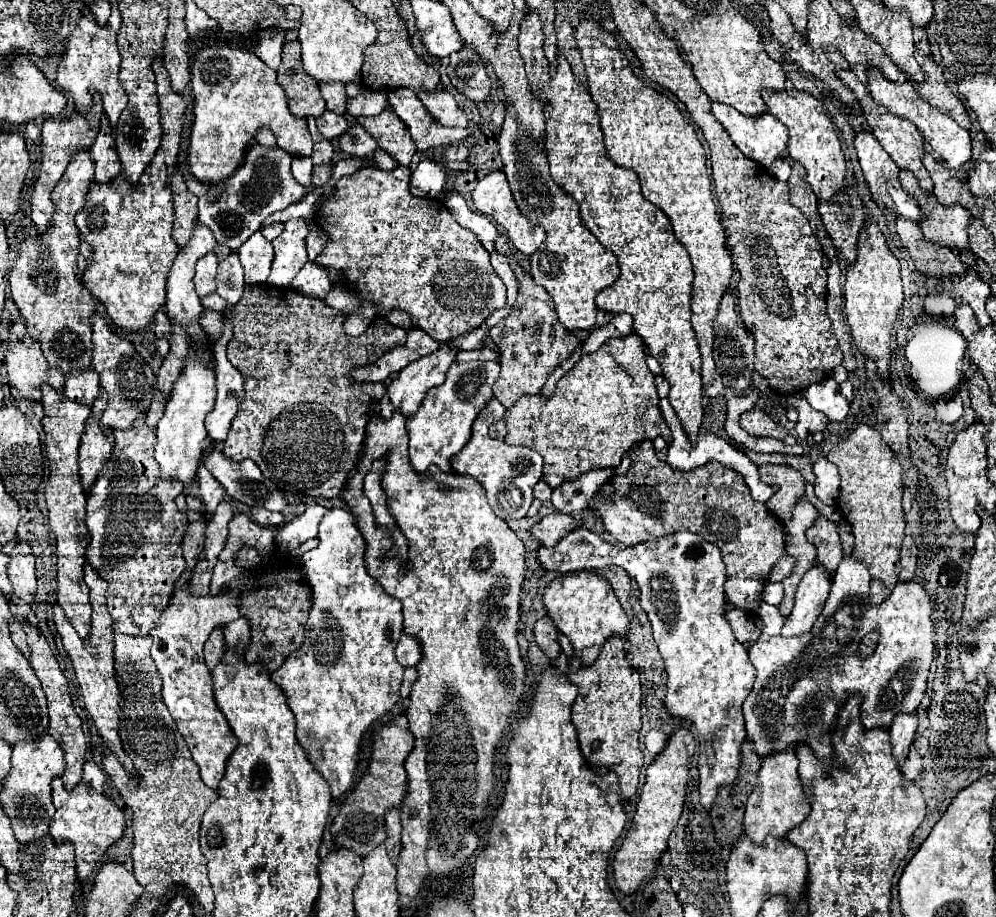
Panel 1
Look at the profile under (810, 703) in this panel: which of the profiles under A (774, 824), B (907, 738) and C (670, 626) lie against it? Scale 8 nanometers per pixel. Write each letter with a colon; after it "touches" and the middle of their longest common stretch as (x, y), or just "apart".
A: touches (778, 750)
B: touches (899, 713)
C: touches (749, 693)

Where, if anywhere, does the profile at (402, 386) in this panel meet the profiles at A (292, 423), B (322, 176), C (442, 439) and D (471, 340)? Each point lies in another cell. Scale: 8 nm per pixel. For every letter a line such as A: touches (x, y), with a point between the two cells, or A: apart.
A: touches (381, 399)
B: apart
C: touches (430, 388)
D: touches (453, 347)

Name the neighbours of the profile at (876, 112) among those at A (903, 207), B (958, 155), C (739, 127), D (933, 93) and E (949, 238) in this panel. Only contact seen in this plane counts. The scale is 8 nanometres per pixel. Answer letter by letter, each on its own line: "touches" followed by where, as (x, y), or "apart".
A: touches (884, 149)
B: touches (898, 115)
C: apart
D: apart
E: touches (916, 179)

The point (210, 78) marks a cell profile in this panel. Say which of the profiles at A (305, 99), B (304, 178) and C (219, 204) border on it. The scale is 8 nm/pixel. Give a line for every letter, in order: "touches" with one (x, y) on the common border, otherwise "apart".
A: touches (286, 98)
B: touches (302, 156)
C: touches (236, 168)

